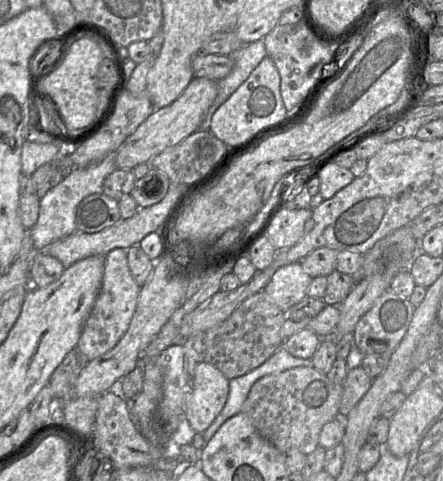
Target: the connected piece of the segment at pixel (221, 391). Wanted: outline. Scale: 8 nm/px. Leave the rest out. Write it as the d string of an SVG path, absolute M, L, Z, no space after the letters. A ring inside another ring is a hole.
M200 362L194 369L192 389L185 396L185 415L191 428L203 434L222 411L229 394L229 380L212 364Z

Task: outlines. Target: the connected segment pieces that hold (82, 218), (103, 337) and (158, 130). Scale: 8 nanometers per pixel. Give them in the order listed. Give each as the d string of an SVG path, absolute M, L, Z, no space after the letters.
M103 193L86 196L76 208L78 231L96 233L114 225L120 219L118 201Z
M115 248L105 256L102 286L82 330L77 348L87 361L110 351L125 334L136 311L141 286L131 275L127 249Z
M194 77L175 101L163 108L154 109L136 130L126 137L116 151L117 168L133 169L138 164L146 164L155 155L177 145L197 131L217 93L217 81L204 77Z

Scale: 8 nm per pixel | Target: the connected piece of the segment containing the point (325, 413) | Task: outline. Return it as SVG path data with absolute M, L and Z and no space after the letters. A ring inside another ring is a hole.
M299 366L257 380L251 387L241 412L249 417L258 433L280 452L296 448L307 455L319 446L322 427L338 416L341 394L342 385L330 381L326 374L317 371L314 367Z

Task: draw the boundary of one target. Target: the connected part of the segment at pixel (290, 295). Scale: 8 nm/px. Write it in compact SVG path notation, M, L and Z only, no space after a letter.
M300 262L280 267L271 277L263 292L282 311L286 311L307 296L312 281Z

